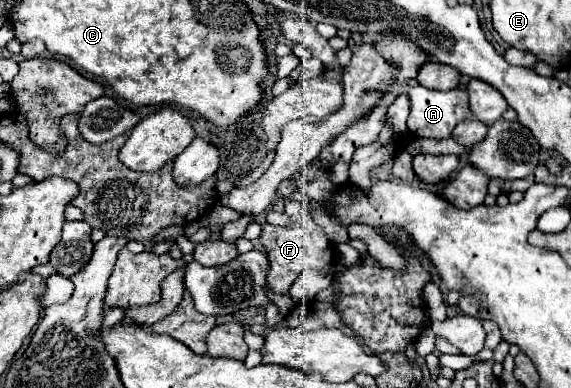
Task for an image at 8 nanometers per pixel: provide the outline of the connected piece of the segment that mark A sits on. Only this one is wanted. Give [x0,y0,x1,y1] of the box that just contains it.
[407,86,473,140]

